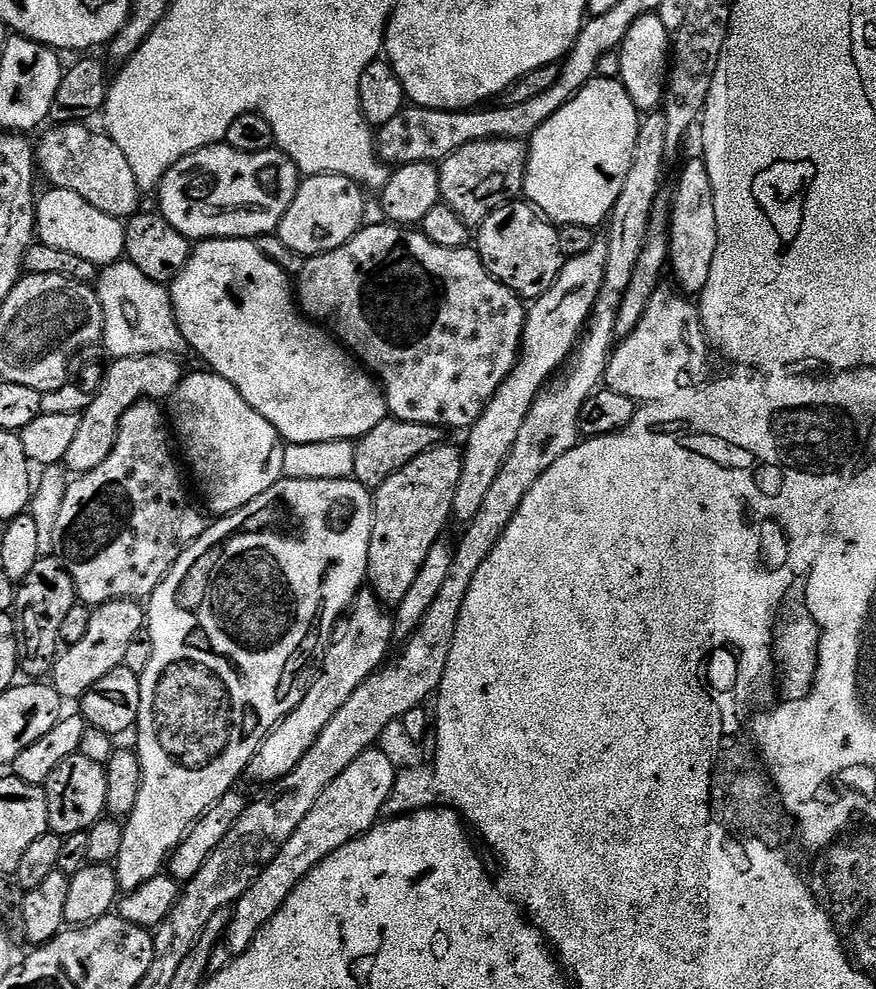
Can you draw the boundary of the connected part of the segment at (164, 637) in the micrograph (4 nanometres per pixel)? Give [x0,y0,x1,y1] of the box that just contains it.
[114,478,373,893]

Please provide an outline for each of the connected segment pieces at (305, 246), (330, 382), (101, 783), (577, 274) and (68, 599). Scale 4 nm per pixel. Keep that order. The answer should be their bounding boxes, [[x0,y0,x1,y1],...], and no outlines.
[[278,176,365,257],[170,240,390,444],[43,755,107,836],[452,238,607,525],[15,556,78,678]]

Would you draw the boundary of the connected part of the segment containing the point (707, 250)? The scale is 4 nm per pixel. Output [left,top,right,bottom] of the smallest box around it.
[666,158,718,294]

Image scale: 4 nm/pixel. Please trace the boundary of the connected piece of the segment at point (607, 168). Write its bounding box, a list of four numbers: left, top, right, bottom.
[523,78,642,229]

